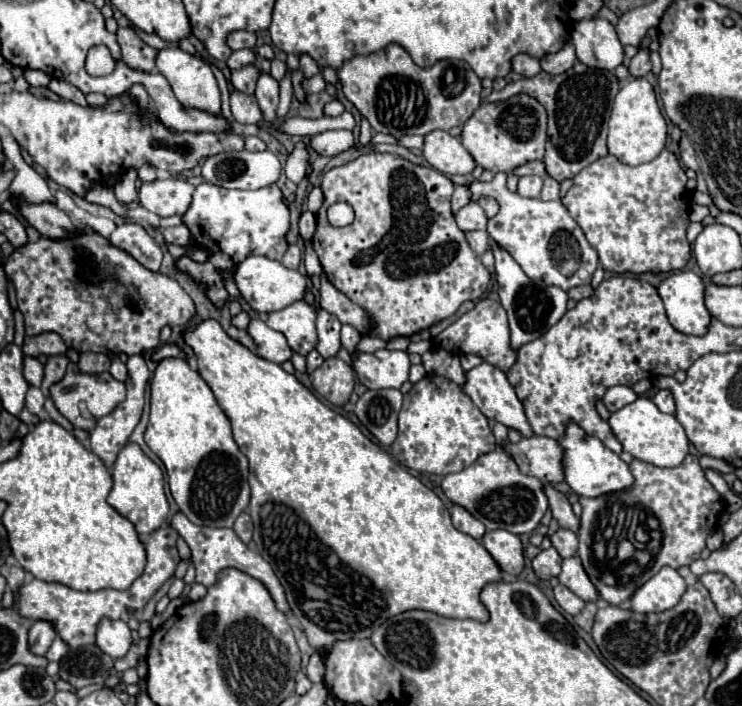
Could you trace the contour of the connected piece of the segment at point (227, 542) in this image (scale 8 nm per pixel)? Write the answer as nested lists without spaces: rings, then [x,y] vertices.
[[[178,512],[178,514],[174,516],[174,520],[172,520],[172,528],[178,530],[178,534],[188,542],[188,546],[190,546],[190,550],[192,550],[192,560],[194,560],[194,566],[196,566],[196,582],[200,582],[200,584],[204,584],[204,586],[212,586],[212,584],[216,582],[216,574],[218,574],[220,570],[224,570],[224,568],[236,568],[236,570],[240,570],[240,572],[244,572],[244,574],[260,580],[260,582],[268,588],[268,592],[270,592],[270,596],[272,596],[272,600],[274,600],[274,604],[276,604],[276,608],[278,608],[280,612],[292,614],[292,612],[290,612],[290,606],[288,606],[288,602],[286,602],[286,596],[284,596],[284,588],[282,588],[280,580],[276,578],[272,566],[270,566],[258,552],[252,552],[252,550],[234,534],[232,528],[196,526],[196,524],[192,524],[192,522],[190,522],[184,514],[180,514],[180,512]]]

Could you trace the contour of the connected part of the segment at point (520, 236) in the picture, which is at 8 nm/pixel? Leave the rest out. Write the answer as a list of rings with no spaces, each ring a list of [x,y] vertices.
[[[504,172],[496,174],[492,182],[474,180],[470,184],[470,190],[474,200],[480,196],[492,196],[498,200],[499,213],[489,219],[487,224],[490,241],[506,250],[522,266],[528,278],[546,282],[548,286],[558,286],[562,290],[590,284],[592,274],[598,266],[598,252],[588,244],[584,232],[560,200],[544,202],[534,198],[522,198],[520,194],[506,188]]]

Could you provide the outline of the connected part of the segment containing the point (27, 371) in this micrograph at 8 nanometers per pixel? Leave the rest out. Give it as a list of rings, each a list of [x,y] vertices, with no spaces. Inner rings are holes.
[[[26,356],[24,358],[24,378],[26,378],[26,382],[32,384],[32,386],[40,386],[42,376],[44,376],[44,366],[38,362],[38,358]]]

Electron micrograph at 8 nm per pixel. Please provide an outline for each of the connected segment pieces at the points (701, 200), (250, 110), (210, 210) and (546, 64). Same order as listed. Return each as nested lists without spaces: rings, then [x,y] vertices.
[[[694,190],[694,192],[692,192],[691,203],[708,206],[708,208],[710,208],[710,212],[712,212],[712,216],[716,216],[716,214],[720,212],[720,210],[714,206],[714,202],[712,202],[712,198],[710,198],[708,194],[704,194],[704,192],[698,192],[698,190]]]
[[[234,90],[230,94],[230,106],[232,106],[232,116],[236,122],[242,124],[258,124],[262,120],[262,112],[258,108],[258,102],[254,96],[244,94]]]
[[[208,182],[196,186],[190,208],[182,216],[184,226],[192,234],[190,246],[204,248],[208,252],[206,262],[194,262],[190,256],[176,258],[176,268],[186,272],[194,282],[206,286],[206,298],[220,310],[228,302],[222,272],[234,274],[236,266],[248,256],[266,256],[270,260],[282,260],[288,242],[290,210],[284,204],[284,196],[276,184],[260,190],[226,190]]]
[[[564,42],[564,46],[562,46],[558,52],[542,56],[540,66],[542,66],[542,70],[548,72],[548,74],[562,74],[562,72],[566,72],[568,68],[572,68],[574,62],[576,62],[574,46],[572,46],[572,42]]]

